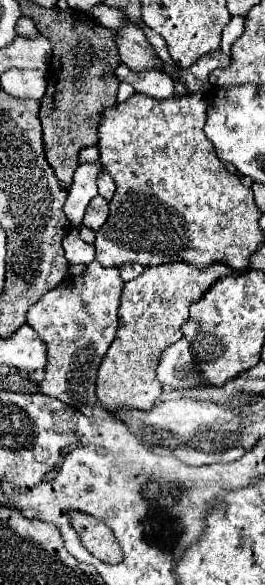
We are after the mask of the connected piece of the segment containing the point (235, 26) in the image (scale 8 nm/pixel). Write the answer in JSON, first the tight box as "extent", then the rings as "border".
{"extent":[221,17,245,55],"border":[[[233,17],[233,19],[229,21],[229,25],[227,25],[225,31],[223,31],[223,47],[221,47],[223,53],[229,55],[233,43],[241,37],[243,29],[245,29],[245,21],[243,21],[243,17]]]}

